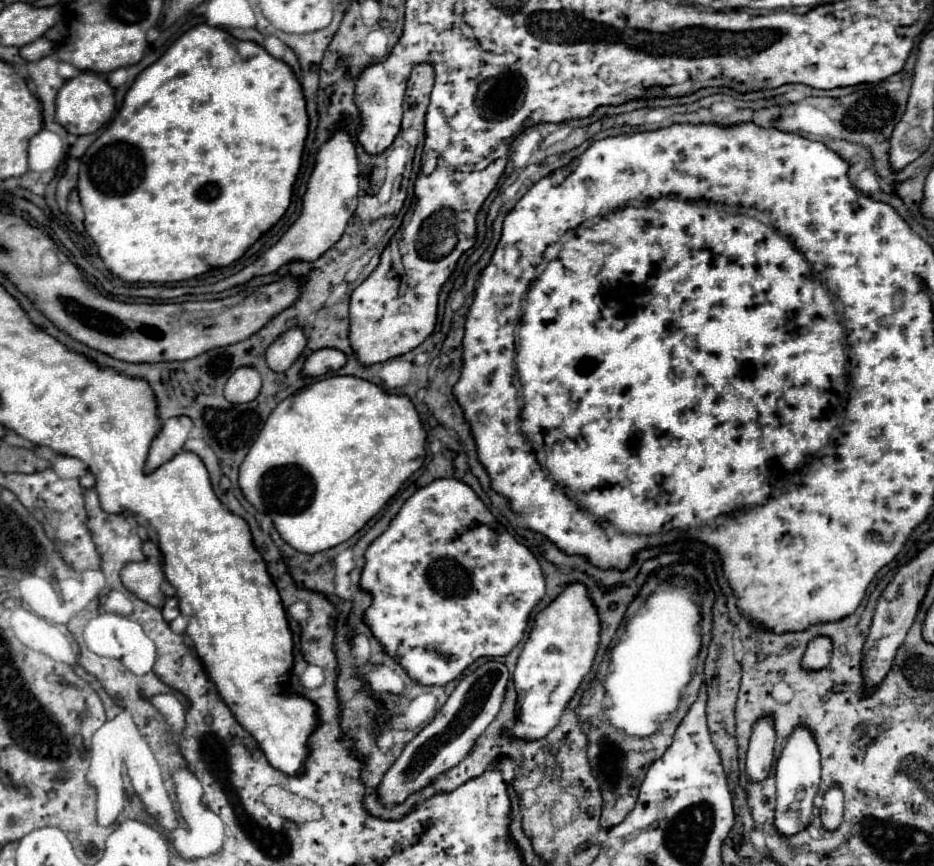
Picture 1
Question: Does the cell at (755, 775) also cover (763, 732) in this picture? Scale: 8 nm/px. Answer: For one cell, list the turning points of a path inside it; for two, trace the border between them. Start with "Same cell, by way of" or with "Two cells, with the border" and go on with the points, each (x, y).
Same cell, by way of (761, 754)

